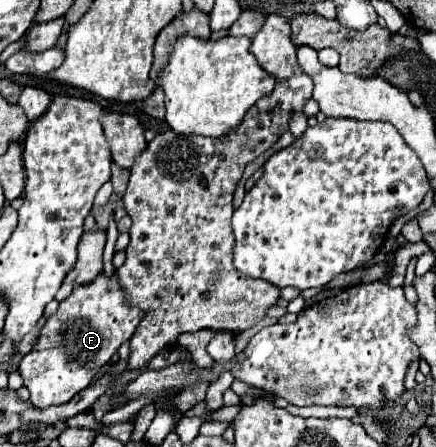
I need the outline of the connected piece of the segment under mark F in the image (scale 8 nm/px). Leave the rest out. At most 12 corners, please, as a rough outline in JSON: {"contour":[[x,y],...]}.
{"contour":[[116,274],[76,286],[18,372],[32,406],[66,404],[144,310]]}

